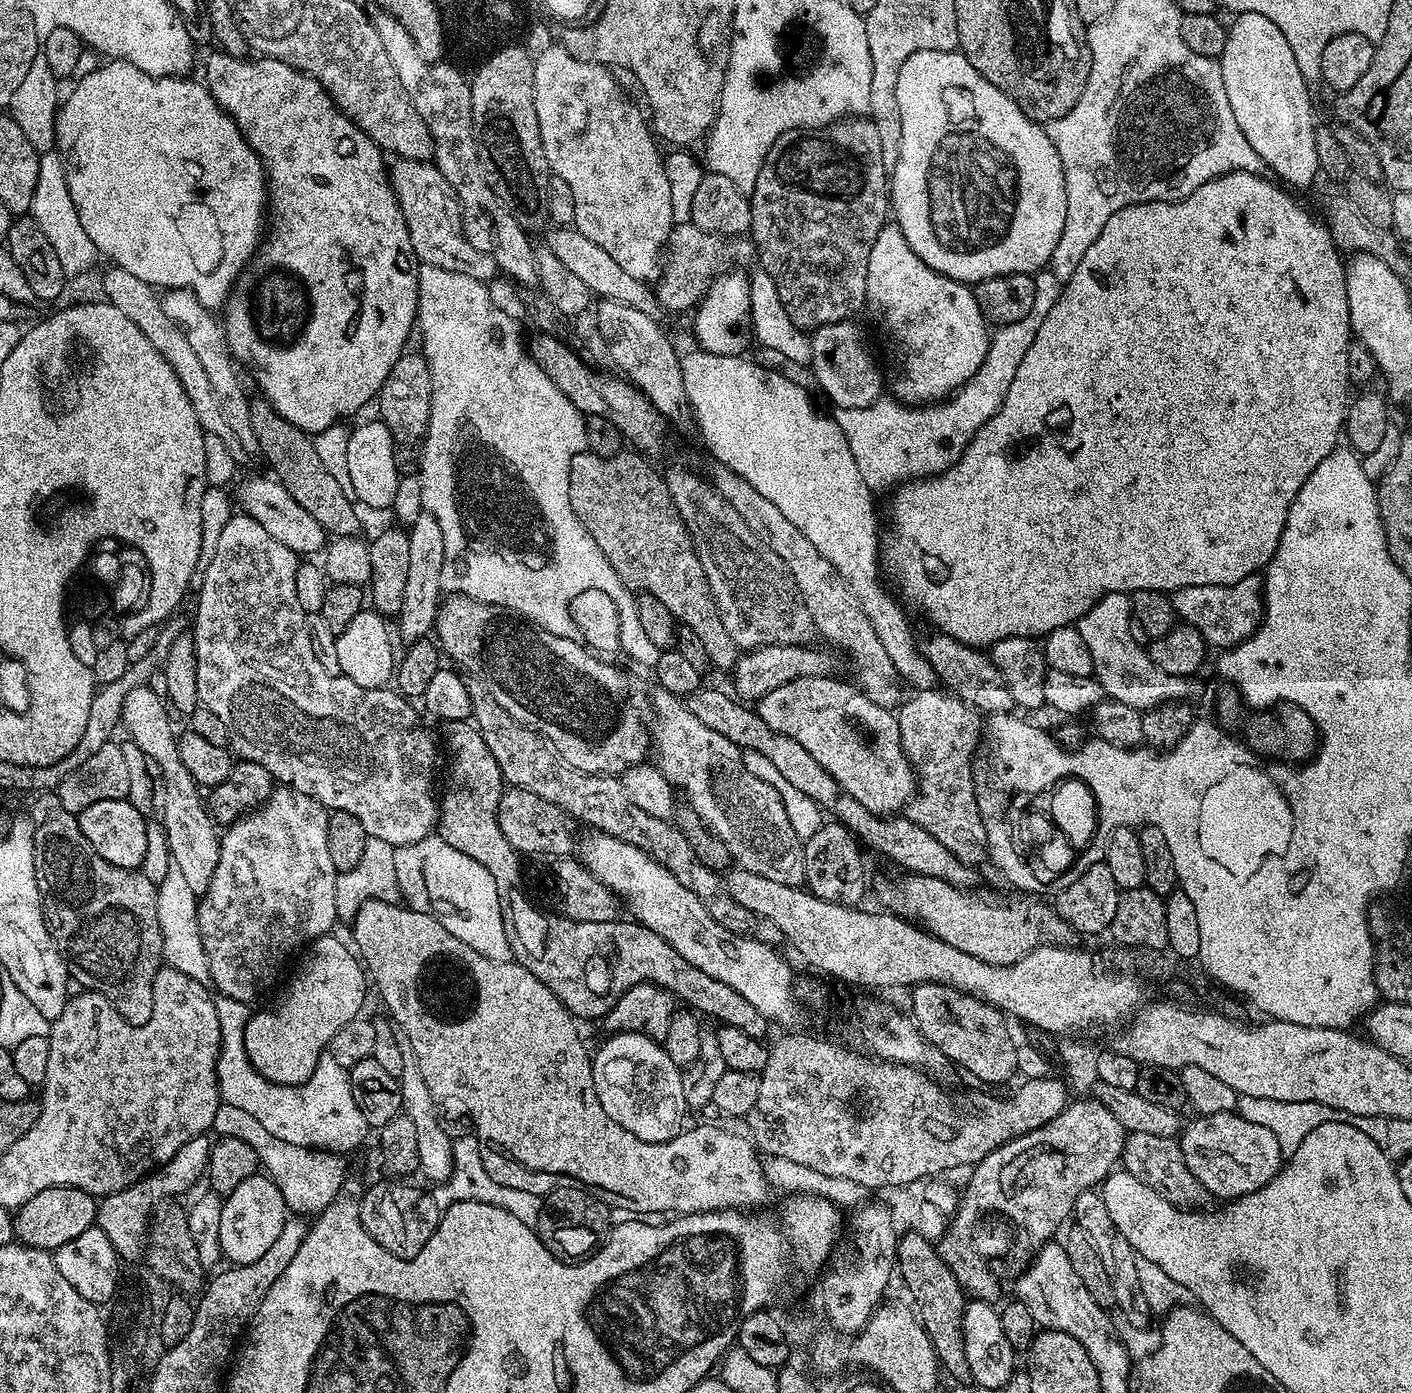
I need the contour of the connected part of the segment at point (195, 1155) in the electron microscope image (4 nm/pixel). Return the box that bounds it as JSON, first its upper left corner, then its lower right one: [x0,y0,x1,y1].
[96,1135,212,1261]

